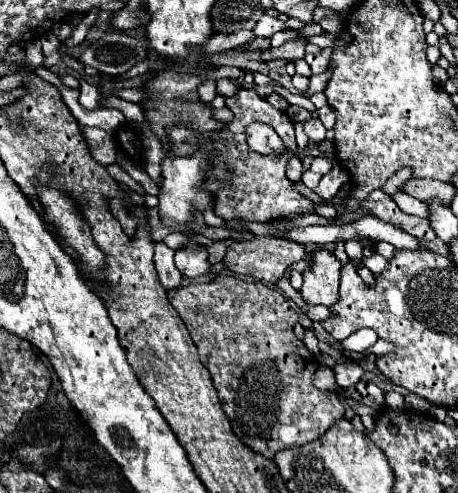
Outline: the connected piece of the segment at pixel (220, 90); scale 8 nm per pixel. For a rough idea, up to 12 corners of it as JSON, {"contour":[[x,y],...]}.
{"contour":[[216,79],[216,93],[222,97],[234,95],[236,87],[230,79]]}

